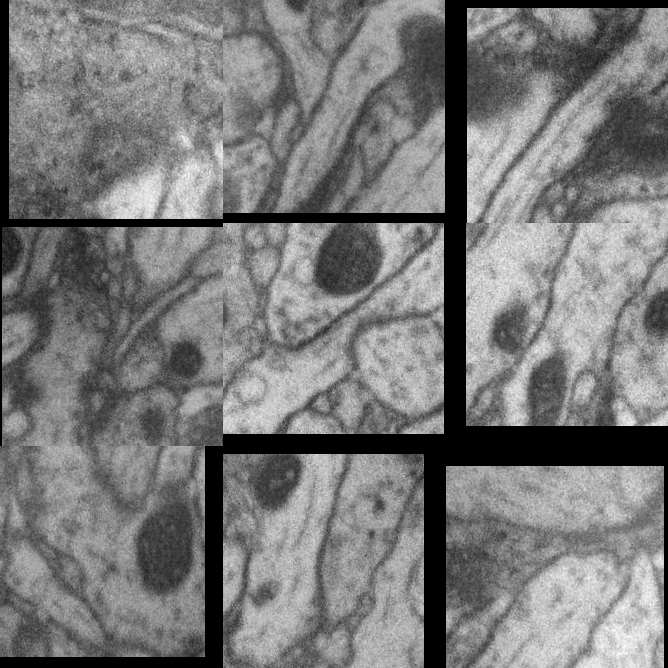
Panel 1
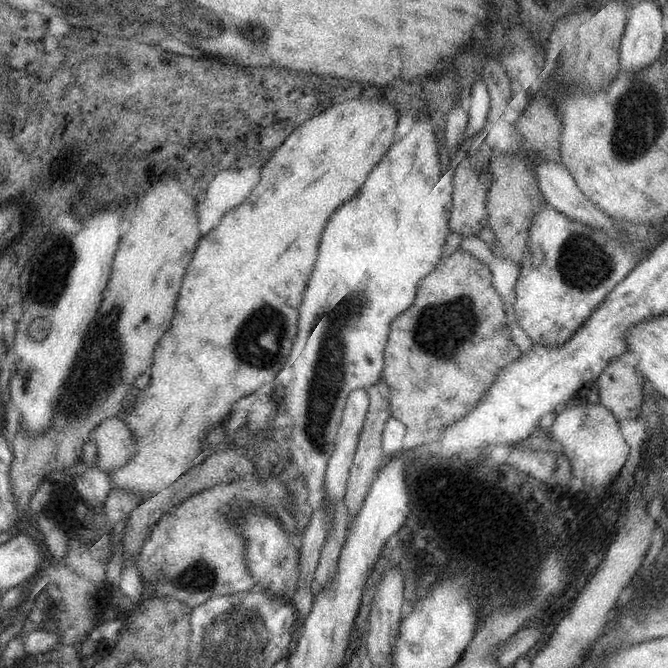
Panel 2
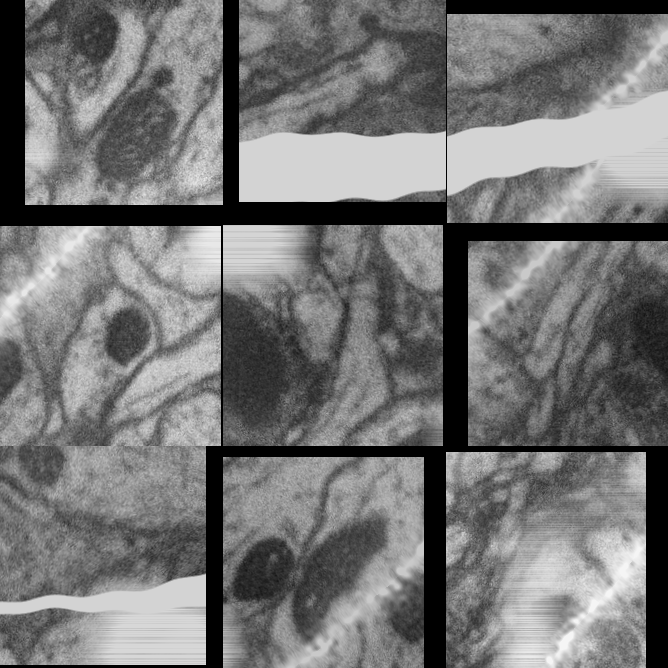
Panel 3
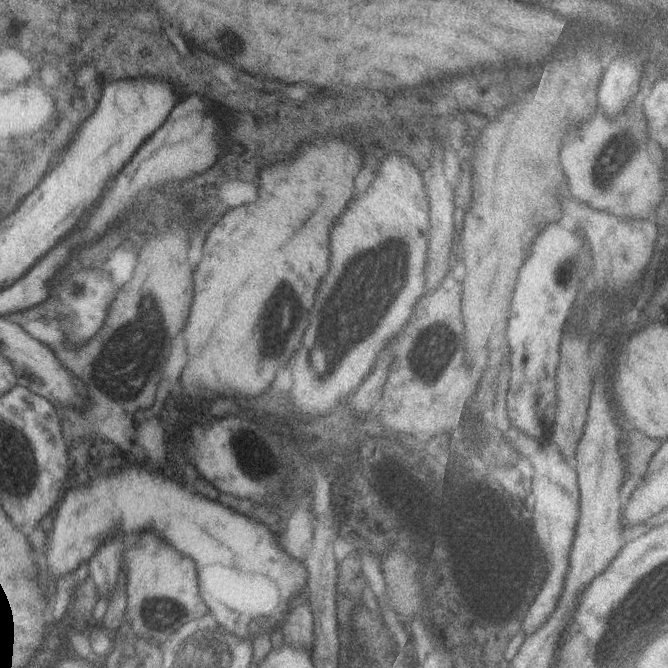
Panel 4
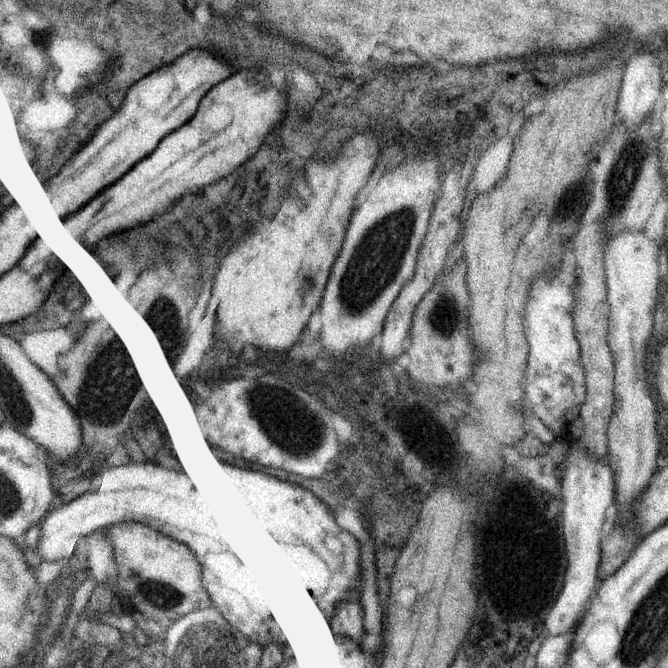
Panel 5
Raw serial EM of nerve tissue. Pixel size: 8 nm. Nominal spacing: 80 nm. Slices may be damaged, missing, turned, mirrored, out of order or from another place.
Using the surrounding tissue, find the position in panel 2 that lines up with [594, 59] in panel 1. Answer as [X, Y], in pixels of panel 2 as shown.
[611, 483]

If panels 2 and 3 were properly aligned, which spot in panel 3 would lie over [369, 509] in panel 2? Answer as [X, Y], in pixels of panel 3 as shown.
[592, 347]

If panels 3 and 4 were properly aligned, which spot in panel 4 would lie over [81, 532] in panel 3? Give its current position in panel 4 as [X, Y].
[277, 92]

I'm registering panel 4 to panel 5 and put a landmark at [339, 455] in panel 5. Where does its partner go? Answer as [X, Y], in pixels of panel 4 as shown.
[305, 493]

